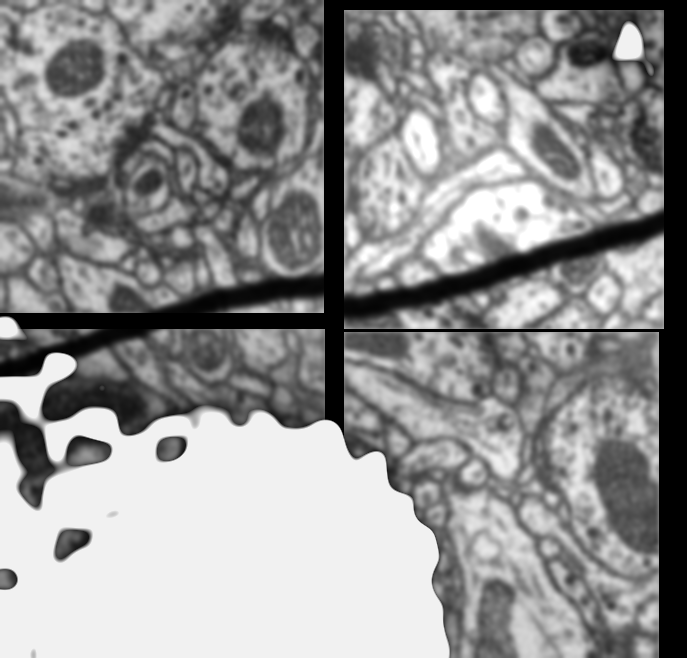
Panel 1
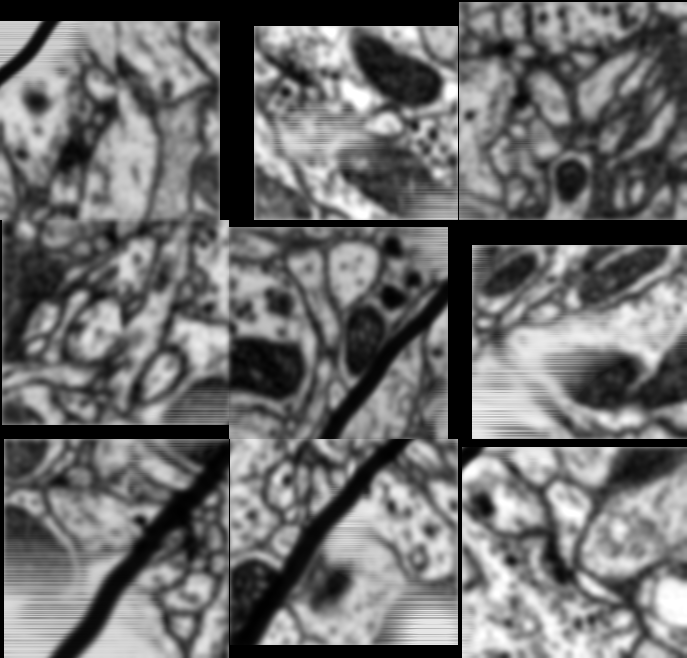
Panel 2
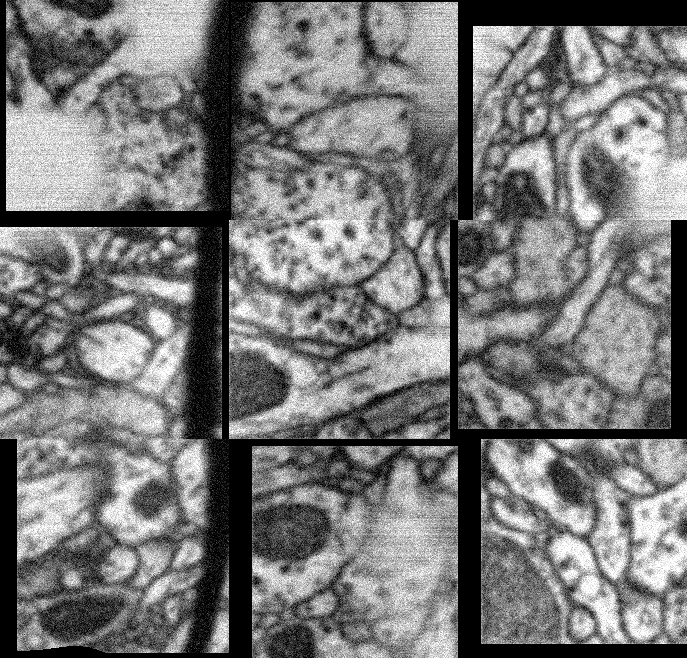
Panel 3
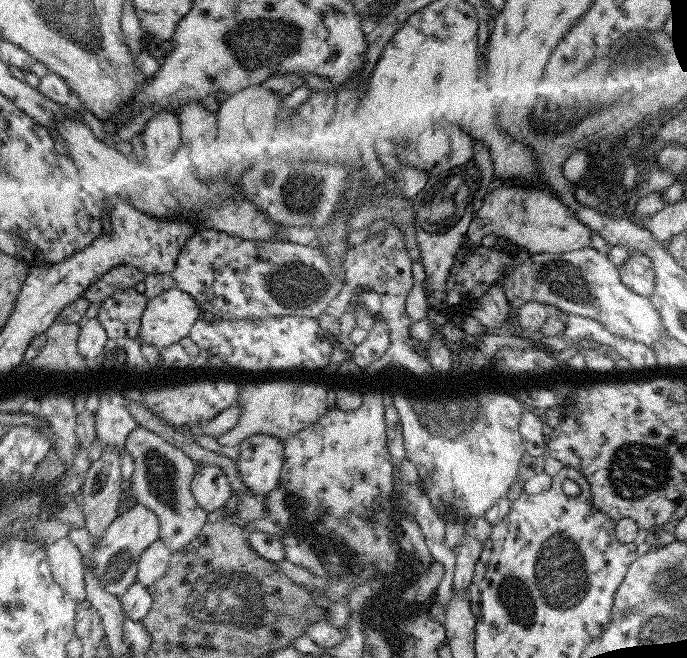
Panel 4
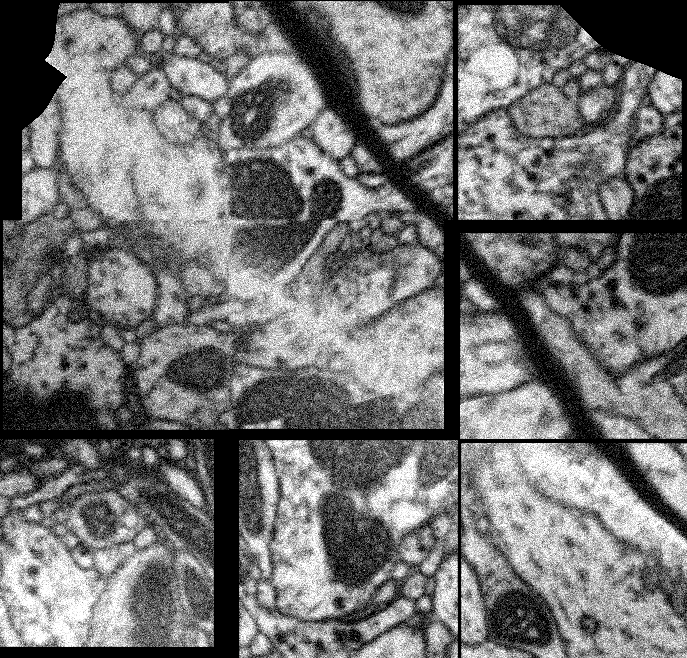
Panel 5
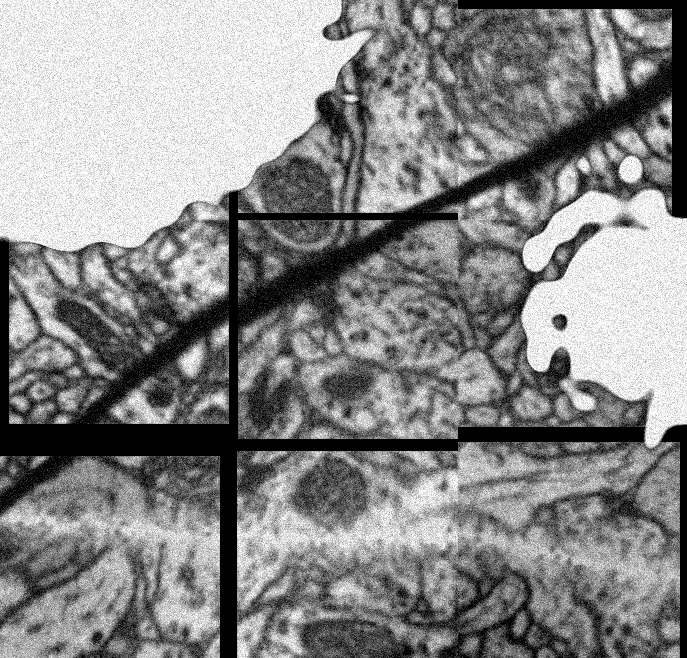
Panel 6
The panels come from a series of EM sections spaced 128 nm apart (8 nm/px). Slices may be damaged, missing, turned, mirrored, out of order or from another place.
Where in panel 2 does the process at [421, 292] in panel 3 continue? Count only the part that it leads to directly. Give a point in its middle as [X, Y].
[492, 492]

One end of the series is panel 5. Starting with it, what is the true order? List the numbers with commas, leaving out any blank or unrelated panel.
5, 2, 1, 4, 6, 3

